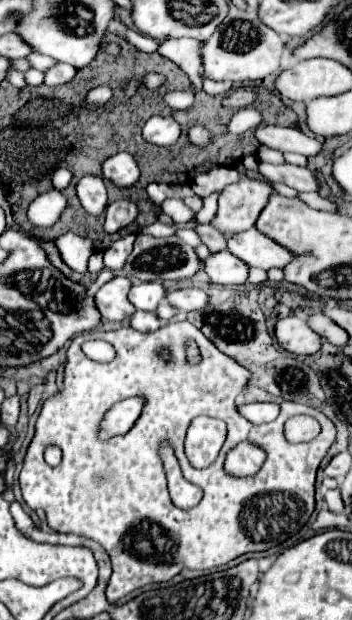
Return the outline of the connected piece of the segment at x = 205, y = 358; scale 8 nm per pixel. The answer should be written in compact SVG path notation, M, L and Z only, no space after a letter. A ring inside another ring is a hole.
M172 322L146 334L132 328L103 331L102 340L110 342L116 350L116 358L108 364L98 364L84 356L80 346L85 338L77 336L67 350L64 390L52 394L42 404L19 484L25 503L32 510L42 508L52 530L86 534L86 538L94 538L102 544L112 560L112 578L106 588L110 604L116 604L146 584L168 582L180 574L182 568L208 570L224 566L242 554L268 550L274 544L282 544L290 536L290 528L292 534L296 534L308 522L314 512L316 470L336 438L334 424L322 412L298 402L284 401L280 404L280 416L274 422L259 426L248 422L238 412L236 398L246 386L250 372L222 354L190 322ZM186 338L196 340L200 346L202 362L196 366L184 362ZM162 352L168 352L168 360L162 358ZM132 396L146 398L136 426L108 442L99 441L96 426L104 410ZM296 408L308 408L302 410L302 414L316 416L322 426L312 442L288 444L284 440L284 424L290 416L296 416ZM196 416L220 418L227 425L226 442L218 460L204 470L192 468L184 456L186 428ZM160 440L170 440L186 480L204 490L204 498L198 506L182 510L172 504L162 462L156 454ZM244 440L260 446L266 452L266 460L254 476L238 478L224 470L224 458L228 450ZM49 444L62 450L62 462L56 467L48 466L43 455L39 455ZM248 502L260 506L260 512L256 512L256 508L252 512L252 520L260 526L260 542L254 542L242 526L242 510ZM154 526L172 542L172 548L168 554L160 558L154 556L152 560L152 556L144 556L144 550L154 548Z

